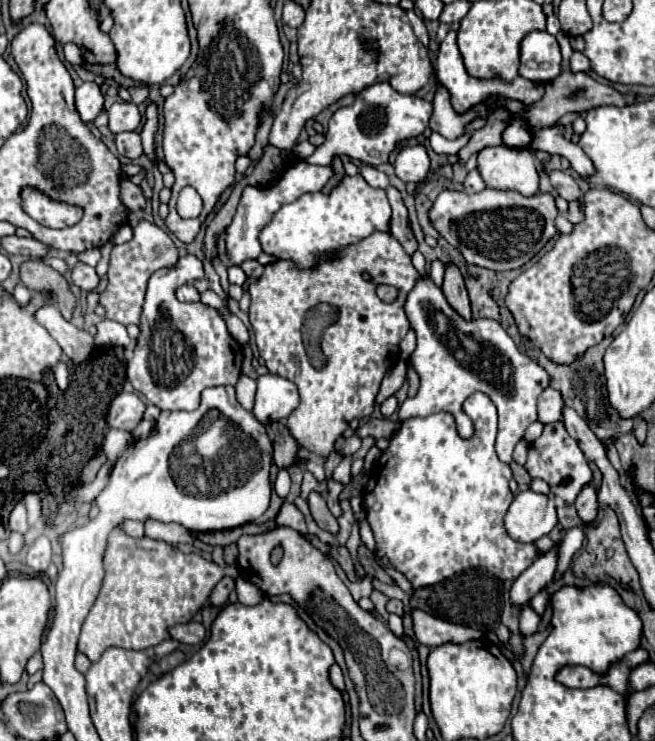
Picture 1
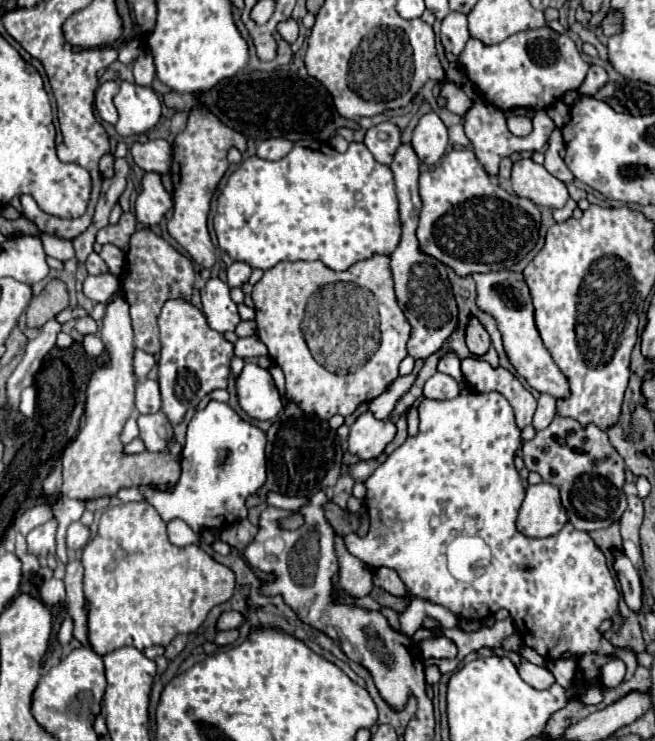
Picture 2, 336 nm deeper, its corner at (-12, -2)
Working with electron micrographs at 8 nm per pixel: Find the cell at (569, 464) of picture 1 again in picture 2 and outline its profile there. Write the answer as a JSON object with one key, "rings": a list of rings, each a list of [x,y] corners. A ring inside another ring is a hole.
{"rings":[[[556,416],[548,428],[536,432],[532,440],[524,440],[522,458],[528,470],[538,472],[544,482],[558,486],[568,522],[578,530],[592,532],[608,528],[624,514],[626,496],[622,486],[626,464],[616,448],[608,442],[608,434],[600,428],[582,428],[572,418]]]}

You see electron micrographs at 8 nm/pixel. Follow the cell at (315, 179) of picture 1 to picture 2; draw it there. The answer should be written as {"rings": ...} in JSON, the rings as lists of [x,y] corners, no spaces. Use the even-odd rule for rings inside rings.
{"rings":[[[234,262],[230,268],[228,268],[228,284],[230,284],[230,288],[240,288],[242,284],[246,284],[248,282],[248,278],[250,278],[250,274],[252,274],[252,268],[248,266],[248,264],[244,264],[244,262]]]}

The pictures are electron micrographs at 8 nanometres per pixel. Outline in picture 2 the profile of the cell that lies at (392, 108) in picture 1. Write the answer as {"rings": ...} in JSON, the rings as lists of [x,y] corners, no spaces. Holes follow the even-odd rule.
{"rings":[[[390,122],[378,124],[378,126],[374,126],[374,128],[370,128],[366,132],[364,144],[368,146],[368,150],[374,154],[374,158],[380,164],[390,164],[392,158],[394,158],[396,148],[400,146],[400,130],[394,124],[390,124]],[[380,132],[386,132],[388,134],[388,140],[380,140],[378,138]]]}

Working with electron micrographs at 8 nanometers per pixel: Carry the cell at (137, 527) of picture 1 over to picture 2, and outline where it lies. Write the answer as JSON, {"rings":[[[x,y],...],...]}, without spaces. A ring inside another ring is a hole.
{"rings":[[[184,520],[168,522],[168,538],[176,546],[188,546],[188,544],[196,544],[198,542],[196,532]]]}

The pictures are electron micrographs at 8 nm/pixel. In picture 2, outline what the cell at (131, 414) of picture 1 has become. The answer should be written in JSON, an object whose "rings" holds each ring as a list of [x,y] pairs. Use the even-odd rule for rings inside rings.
{"rings":[[[144,380],[136,386],[136,410],[140,414],[152,414],[158,412],[162,406],[160,402],[160,390],[156,380]]]}

